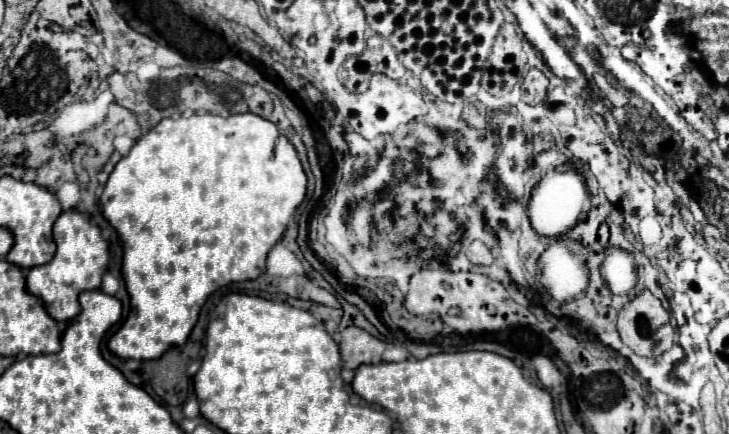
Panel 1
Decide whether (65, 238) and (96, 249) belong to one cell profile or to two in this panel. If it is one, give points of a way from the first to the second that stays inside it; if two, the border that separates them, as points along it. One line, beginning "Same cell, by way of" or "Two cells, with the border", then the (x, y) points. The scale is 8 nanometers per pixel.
Same cell, by way of (79, 247)

